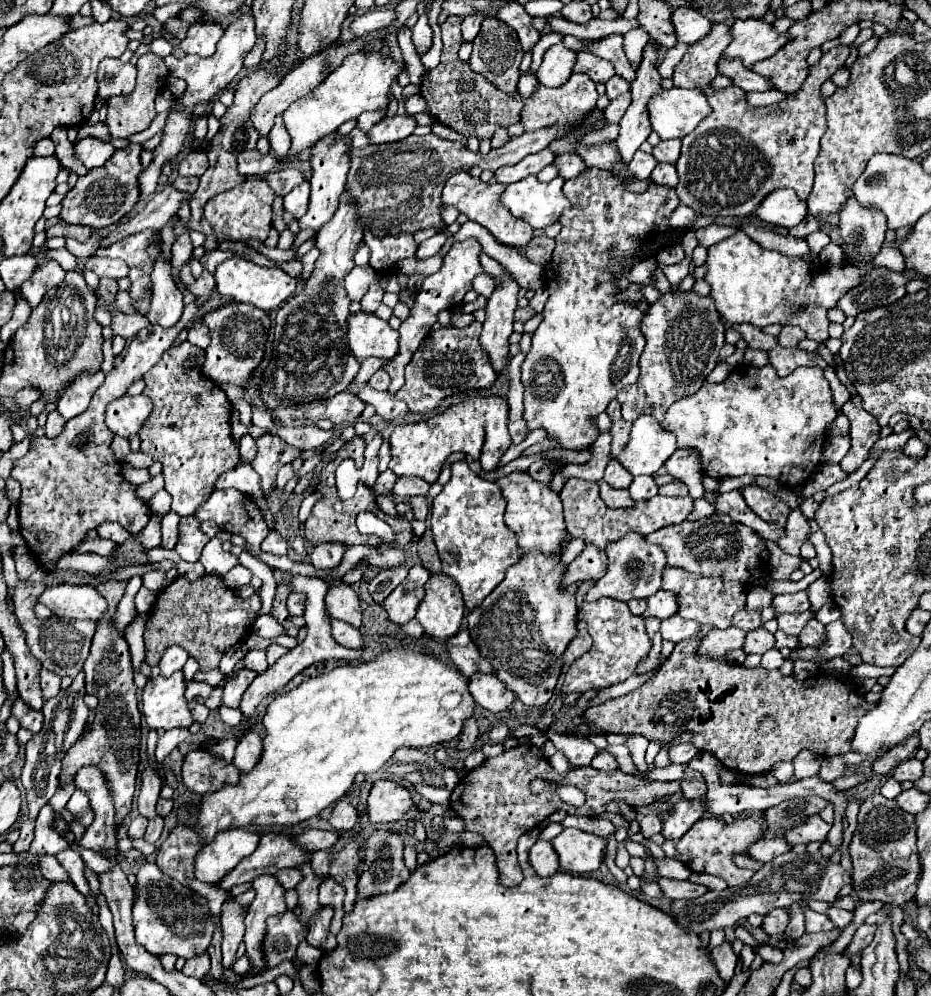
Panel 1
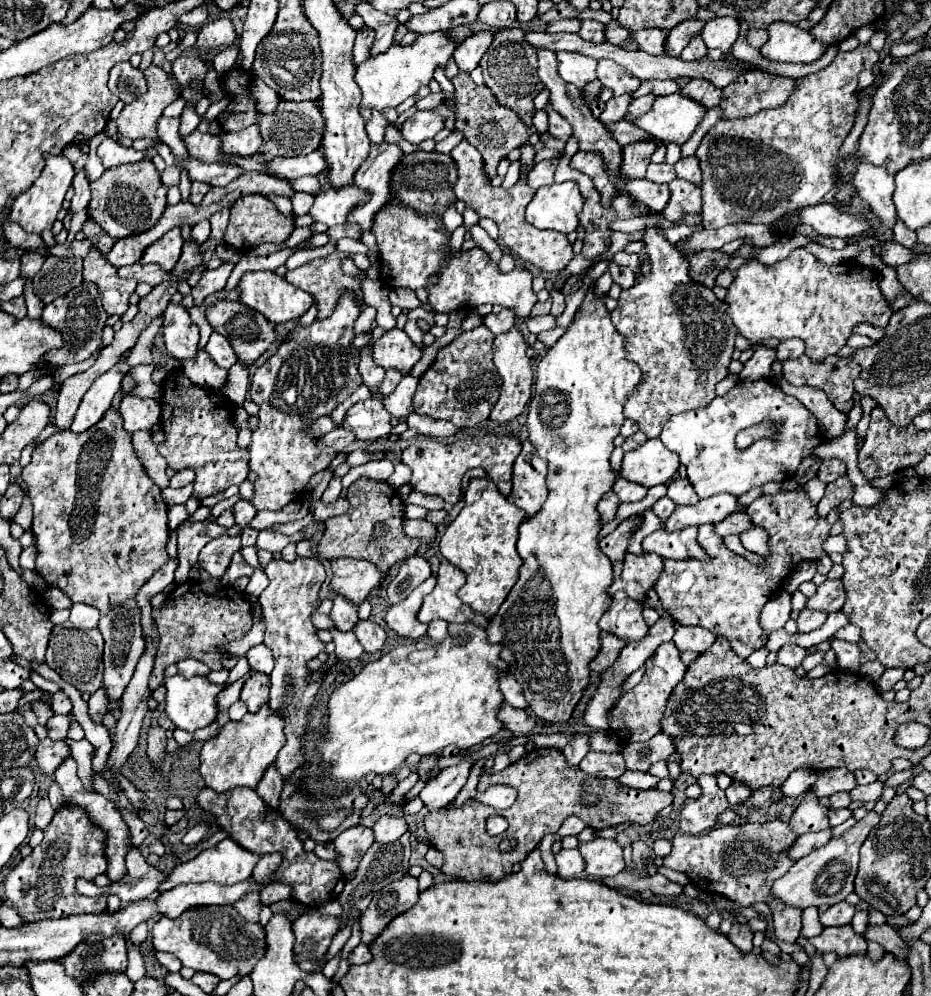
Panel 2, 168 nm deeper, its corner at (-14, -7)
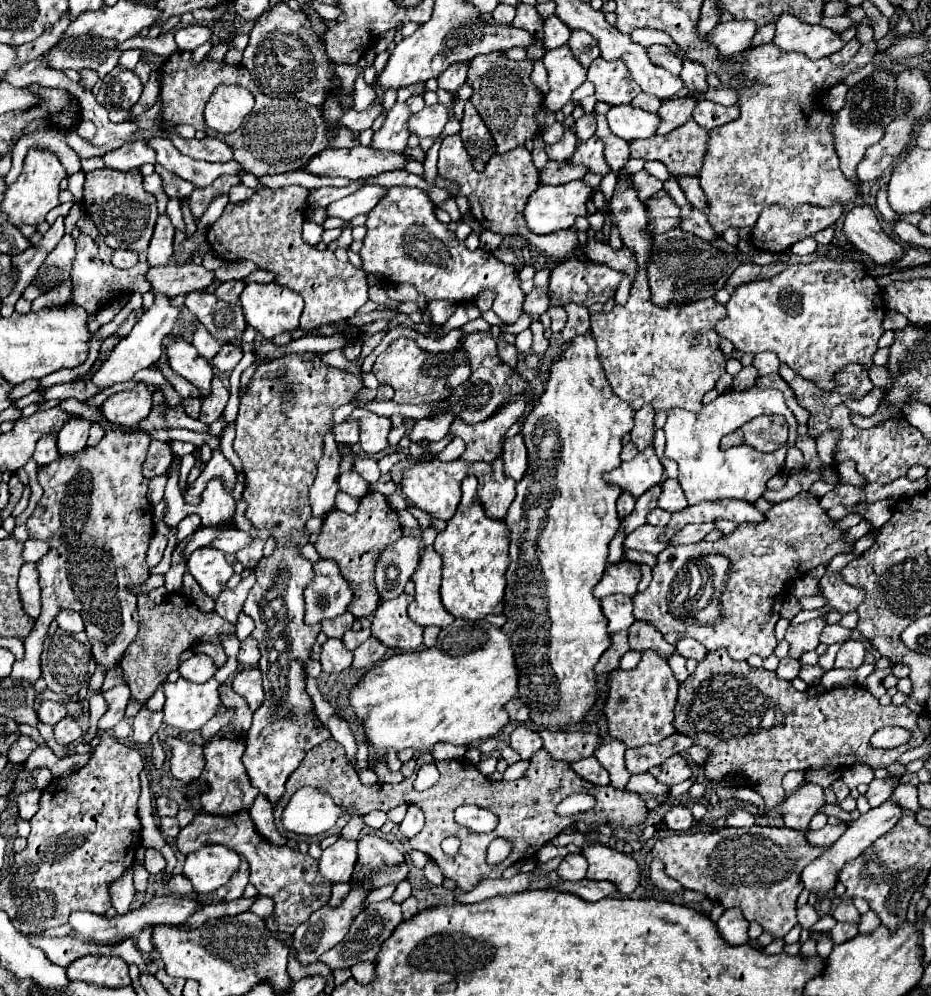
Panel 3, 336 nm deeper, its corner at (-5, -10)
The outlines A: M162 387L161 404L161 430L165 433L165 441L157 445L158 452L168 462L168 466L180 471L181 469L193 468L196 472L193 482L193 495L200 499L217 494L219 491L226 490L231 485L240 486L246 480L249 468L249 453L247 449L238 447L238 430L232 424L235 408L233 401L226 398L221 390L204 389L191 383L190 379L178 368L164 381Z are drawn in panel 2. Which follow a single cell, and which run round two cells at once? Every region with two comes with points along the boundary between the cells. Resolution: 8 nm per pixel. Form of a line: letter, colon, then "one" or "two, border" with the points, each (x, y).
A: one

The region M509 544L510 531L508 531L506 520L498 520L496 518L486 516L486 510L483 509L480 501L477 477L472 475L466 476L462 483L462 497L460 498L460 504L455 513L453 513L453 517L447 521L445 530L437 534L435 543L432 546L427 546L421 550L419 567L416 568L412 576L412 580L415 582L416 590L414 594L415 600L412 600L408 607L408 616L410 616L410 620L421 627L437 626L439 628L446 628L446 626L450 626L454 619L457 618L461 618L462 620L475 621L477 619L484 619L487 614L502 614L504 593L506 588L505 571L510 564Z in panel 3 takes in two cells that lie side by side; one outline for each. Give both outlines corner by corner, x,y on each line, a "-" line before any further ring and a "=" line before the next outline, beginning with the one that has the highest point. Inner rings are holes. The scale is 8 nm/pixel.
477,477
463,479
460,504
432,545
442,558
440,596
454,619
475,621
490,614
502,614
506,588
505,571
510,564
510,531
505,519
486,516
480,501
=
433,546
422,548
419,567
413,573
415,600
408,607
410,620
421,627
446,628
454,617
443,606
440,596
442,583
442,558

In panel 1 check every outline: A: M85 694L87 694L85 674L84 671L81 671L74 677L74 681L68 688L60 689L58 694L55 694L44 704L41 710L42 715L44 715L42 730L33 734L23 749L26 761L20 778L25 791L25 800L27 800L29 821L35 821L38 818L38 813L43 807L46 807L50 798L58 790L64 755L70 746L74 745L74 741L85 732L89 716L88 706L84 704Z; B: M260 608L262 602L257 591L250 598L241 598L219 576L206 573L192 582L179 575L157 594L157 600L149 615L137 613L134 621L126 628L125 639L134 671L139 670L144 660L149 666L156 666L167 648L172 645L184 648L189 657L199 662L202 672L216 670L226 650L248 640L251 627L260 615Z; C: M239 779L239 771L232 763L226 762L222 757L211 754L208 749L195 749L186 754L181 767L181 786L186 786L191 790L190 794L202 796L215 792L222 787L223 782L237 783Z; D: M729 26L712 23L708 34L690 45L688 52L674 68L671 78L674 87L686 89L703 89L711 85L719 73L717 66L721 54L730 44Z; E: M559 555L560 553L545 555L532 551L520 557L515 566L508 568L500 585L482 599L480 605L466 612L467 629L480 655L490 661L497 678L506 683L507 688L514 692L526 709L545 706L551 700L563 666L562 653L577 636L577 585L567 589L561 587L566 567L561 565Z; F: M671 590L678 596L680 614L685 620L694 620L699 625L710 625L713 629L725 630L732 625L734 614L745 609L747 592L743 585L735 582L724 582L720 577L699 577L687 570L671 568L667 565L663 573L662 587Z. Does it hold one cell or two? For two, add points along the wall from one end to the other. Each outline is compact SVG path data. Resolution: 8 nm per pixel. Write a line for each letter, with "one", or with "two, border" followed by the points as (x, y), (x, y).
A: one
B: two, border (146, 616), (142, 634), (145, 659)
C: one
D: one
E: one
F: one

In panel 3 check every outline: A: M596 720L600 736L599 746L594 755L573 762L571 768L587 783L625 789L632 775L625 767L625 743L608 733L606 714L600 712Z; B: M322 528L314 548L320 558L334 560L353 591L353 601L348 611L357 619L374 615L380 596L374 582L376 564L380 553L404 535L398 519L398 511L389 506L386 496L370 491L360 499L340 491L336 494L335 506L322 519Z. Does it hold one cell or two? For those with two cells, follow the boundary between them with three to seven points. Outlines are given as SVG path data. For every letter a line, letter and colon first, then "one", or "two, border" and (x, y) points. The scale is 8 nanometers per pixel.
A: two, border (594, 755), (606, 770), (610, 784)
B: two, border (360, 499), (354, 512), (347, 512), (338, 508), (334, 509)

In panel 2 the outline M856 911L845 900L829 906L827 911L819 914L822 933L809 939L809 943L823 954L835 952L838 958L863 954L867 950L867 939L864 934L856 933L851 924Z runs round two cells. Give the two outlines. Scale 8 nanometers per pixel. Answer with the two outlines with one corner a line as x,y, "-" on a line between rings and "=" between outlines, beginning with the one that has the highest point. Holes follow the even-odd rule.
844,900
841,903
829,906
829,909
824,911
824,913
820,913
819,920
823,928
846,925
852,922
856,911
853,905
849,905
849,903
=
851,923
823,928
820,935
809,939
809,943
823,954
835,952
838,958
863,954
867,950
867,939
864,934
856,933

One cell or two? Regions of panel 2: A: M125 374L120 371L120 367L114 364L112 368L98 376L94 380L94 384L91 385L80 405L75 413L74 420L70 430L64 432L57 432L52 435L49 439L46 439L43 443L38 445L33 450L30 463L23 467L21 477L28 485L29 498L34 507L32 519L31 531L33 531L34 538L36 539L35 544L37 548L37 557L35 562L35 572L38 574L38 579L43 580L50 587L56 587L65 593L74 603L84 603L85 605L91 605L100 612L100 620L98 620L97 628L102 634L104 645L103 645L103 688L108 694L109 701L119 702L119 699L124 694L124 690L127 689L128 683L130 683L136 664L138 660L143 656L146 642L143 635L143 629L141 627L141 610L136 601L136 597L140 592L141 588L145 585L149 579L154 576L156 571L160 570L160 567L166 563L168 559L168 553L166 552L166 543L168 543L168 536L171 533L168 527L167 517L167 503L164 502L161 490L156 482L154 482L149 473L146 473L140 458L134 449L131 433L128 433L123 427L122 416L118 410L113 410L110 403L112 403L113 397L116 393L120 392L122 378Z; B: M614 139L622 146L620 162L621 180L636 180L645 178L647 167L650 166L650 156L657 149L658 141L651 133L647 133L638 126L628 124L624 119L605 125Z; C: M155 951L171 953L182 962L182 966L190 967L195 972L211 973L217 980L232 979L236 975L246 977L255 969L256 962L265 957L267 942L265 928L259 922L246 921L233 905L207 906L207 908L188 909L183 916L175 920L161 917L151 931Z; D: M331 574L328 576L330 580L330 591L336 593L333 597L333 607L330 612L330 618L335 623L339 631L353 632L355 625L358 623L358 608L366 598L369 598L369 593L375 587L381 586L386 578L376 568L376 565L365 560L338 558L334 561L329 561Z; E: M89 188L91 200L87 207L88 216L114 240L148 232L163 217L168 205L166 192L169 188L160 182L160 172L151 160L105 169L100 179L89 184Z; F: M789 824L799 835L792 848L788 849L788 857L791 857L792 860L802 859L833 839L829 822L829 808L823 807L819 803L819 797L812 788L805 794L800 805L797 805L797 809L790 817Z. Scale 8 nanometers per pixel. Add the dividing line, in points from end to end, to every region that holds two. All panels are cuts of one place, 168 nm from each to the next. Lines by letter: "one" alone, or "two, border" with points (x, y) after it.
A: two, border (111, 408), (86, 431), (75, 433), (68, 430)
B: two, border (654, 140), (640, 140), (636, 143), (627, 144), (623, 148)
C: one
D: two, border (336, 596), (340, 595), (358, 607)
E: one
F: two, border (830, 828), (811, 831), (799, 836)

